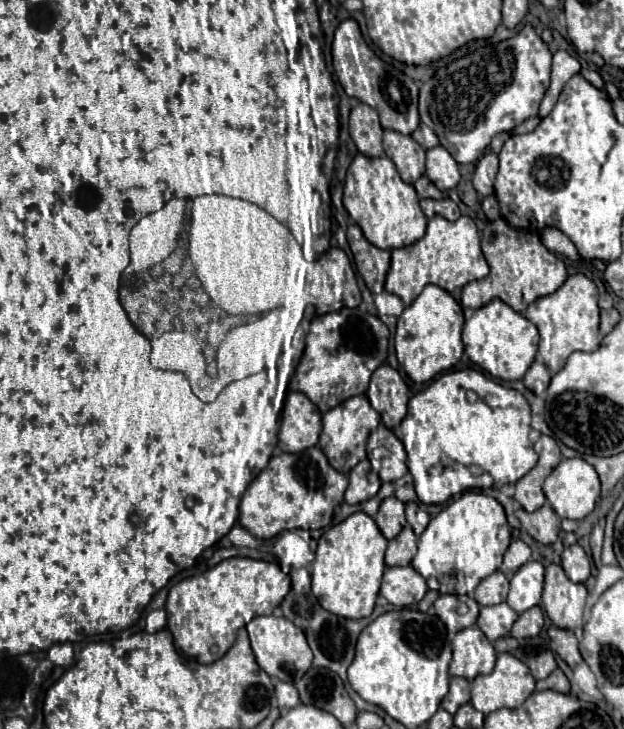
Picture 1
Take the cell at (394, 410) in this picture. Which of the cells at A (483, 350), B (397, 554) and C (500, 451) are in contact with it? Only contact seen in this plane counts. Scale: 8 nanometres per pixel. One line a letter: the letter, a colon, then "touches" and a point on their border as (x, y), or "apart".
A: apart
B: apart
C: touches (404, 416)

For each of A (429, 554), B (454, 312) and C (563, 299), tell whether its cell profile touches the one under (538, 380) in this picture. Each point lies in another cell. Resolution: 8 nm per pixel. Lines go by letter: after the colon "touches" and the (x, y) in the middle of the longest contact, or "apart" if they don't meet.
A: apart
B: apart
C: touches (545, 365)

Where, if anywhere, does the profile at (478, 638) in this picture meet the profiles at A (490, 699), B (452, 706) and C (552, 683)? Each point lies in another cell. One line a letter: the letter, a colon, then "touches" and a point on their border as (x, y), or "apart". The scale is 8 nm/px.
A: touches (488, 672)
B: touches (462, 677)
C: apart

